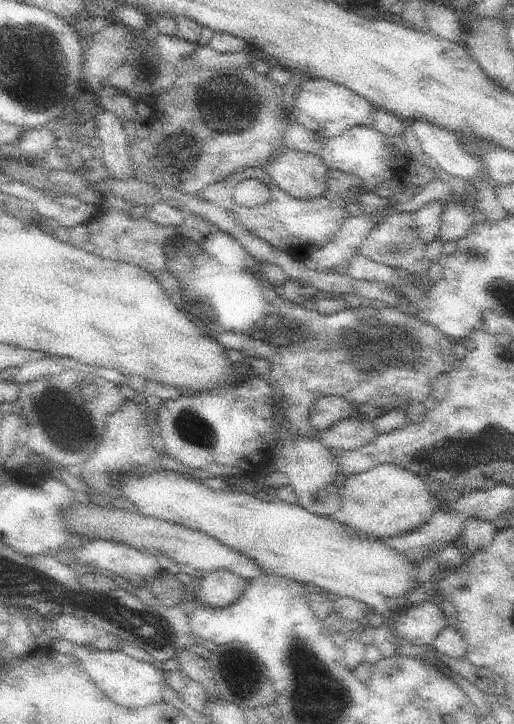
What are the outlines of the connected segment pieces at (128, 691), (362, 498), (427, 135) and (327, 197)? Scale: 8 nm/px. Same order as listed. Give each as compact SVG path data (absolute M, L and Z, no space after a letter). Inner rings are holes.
M78 646L75 657L82 662L86 672L92 676L92 680L102 688L102 692L112 698L116 704L122 704L126 708L147 707L163 700L167 684L167 671L161 671L151 663L138 660L120 647L116 650L110 648L98 650L94 646Z
M379 464L374 468L350 475L341 486L342 506L337 519L376 538L400 536L424 526L440 508L441 501L432 494L429 483L418 474L398 464Z
M426 118L412 120L408 128L417 137L426 157L439 164L444 176L460 177L470 187L484 176L482 166L460 146L456 132L436 126L436 122L432 124Z
M246 168L245 171L233 174L222 182L210 184L202 192L201 196L204 200L208 200L208 202L212 202L216 206L232 210L232 214L236 216L236 220L240 224L244 224L252 234L256 234L258 238L265 240L268 244L284 250L284 252L287 252L296 260L303 261L306 254L314 252L316 249L322 248L322 246L326 246L328 242L338 236L342 225L349 217L347 208L348 203L351 201L348 199L348 194L346 194L346 188L355 188L359 191L365 186L364 180L360 176L338 170L330 171L328 182L329 186L322 196L316 196L316 198L296 198L288 194L288 192L284 192L272 180L265 168ZM249 178L257 178L258 180L262 180L262 182L266 182L266 186L270 188L271 192L270 202L255 207L236 204L234 200L235 187L238 186L239 182Z

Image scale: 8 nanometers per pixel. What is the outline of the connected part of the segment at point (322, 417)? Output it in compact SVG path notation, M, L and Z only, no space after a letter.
M322 396L310 410L312 428L323 434L337 422L356 414L357 408L340 396Z

